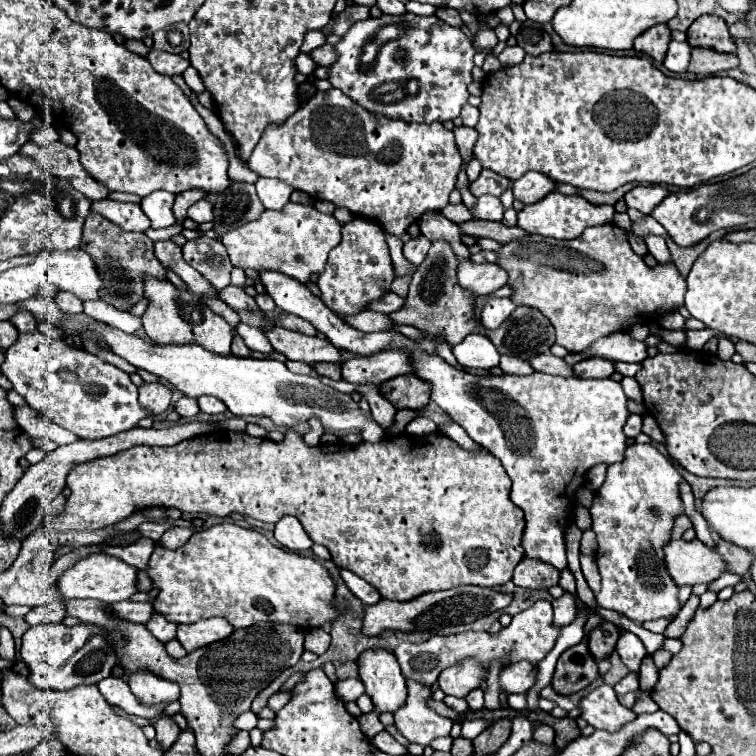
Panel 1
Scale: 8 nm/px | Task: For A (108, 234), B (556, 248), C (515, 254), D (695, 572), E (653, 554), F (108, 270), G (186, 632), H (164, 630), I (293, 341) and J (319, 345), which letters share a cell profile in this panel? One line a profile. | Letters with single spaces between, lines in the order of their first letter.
A F
B C
D
E
G
H
I J

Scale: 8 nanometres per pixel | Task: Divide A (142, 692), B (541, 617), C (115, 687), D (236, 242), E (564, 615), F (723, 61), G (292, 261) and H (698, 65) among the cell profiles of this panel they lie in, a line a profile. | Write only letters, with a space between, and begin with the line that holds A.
A
B
C
D G
E
F H

